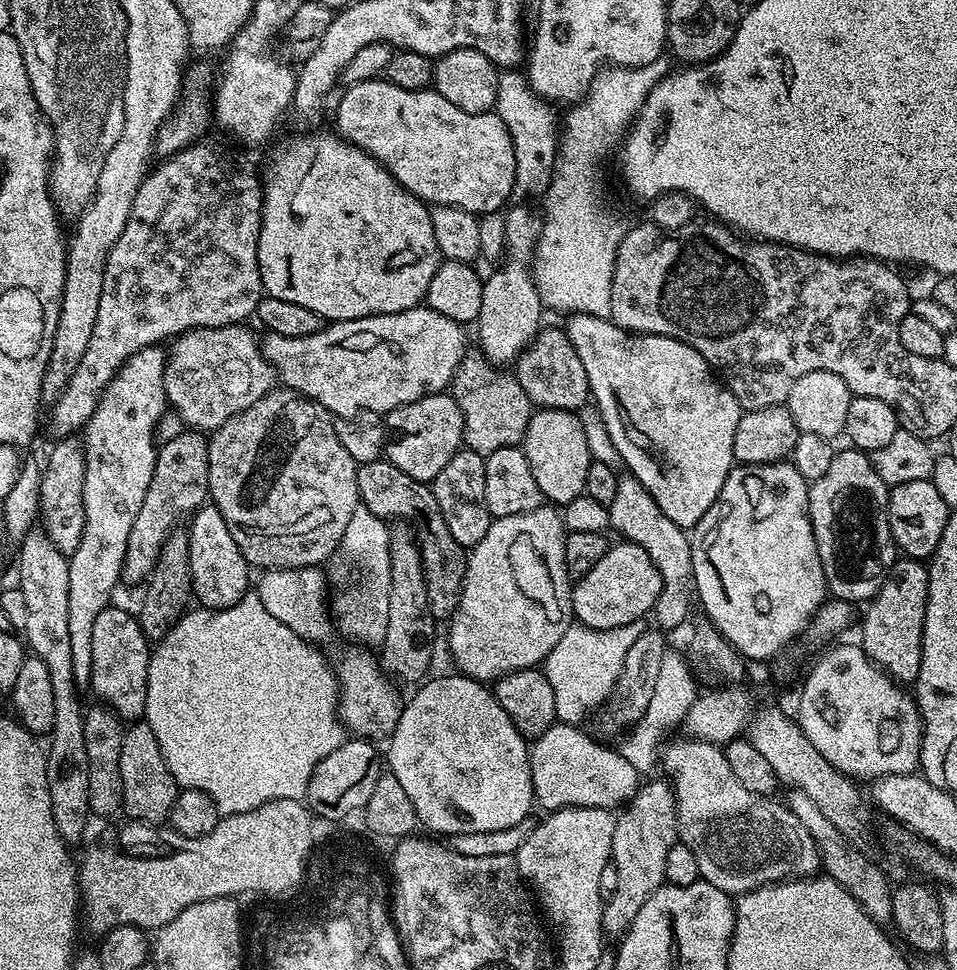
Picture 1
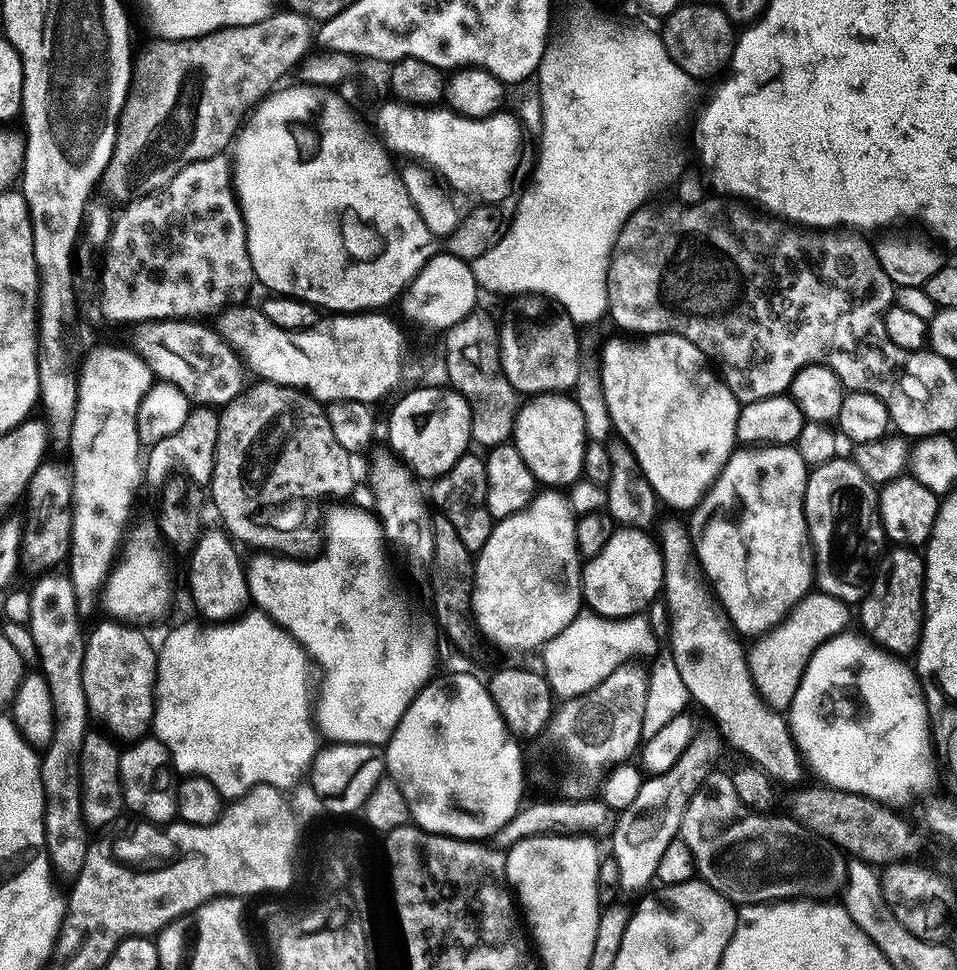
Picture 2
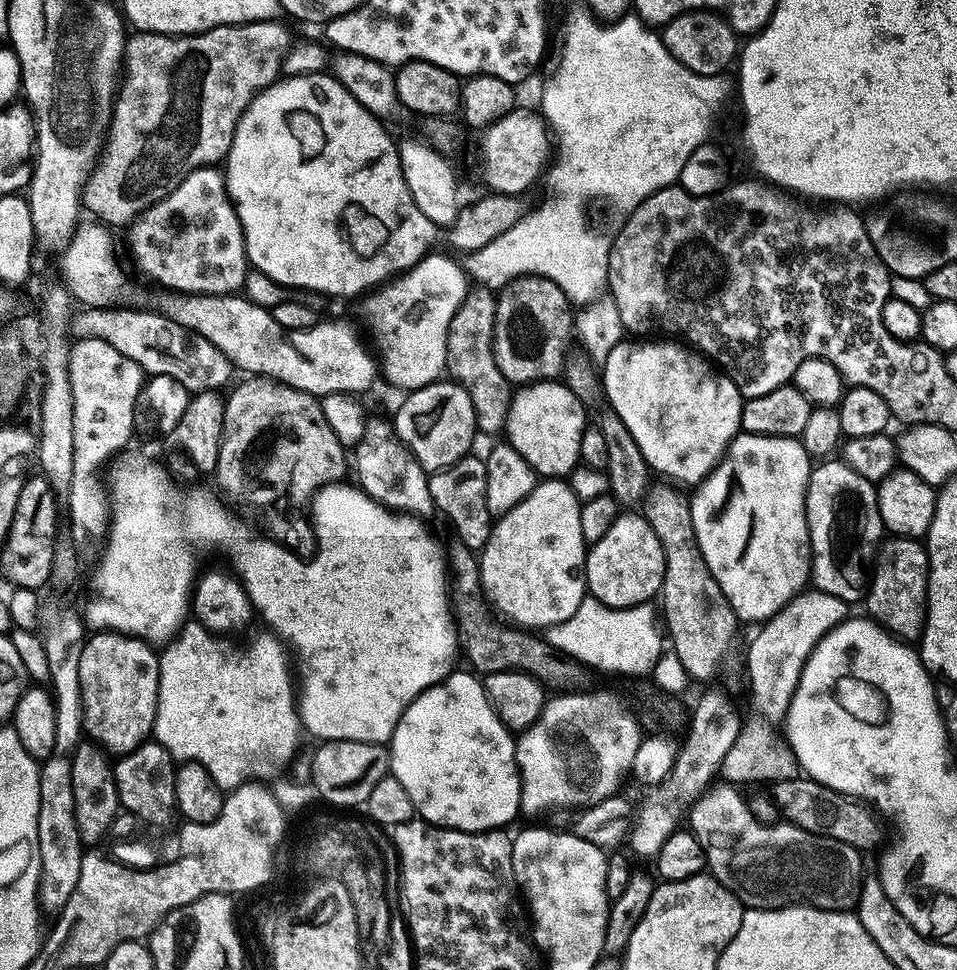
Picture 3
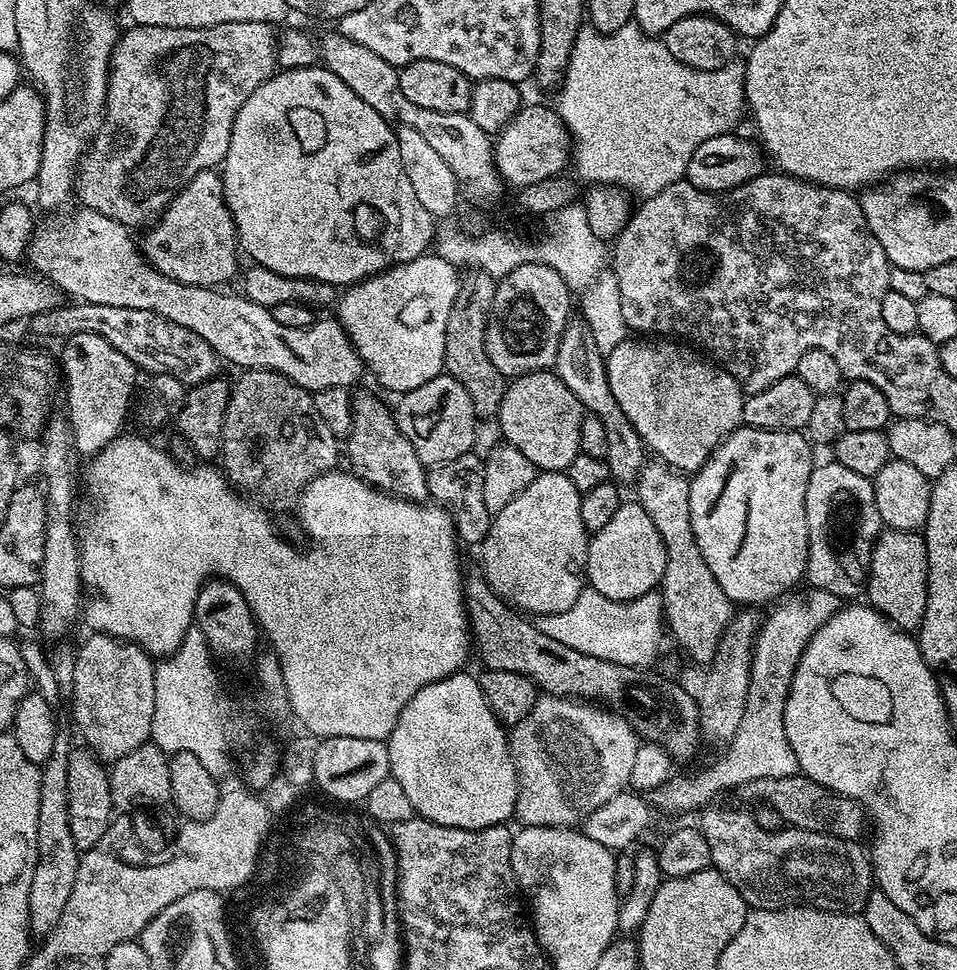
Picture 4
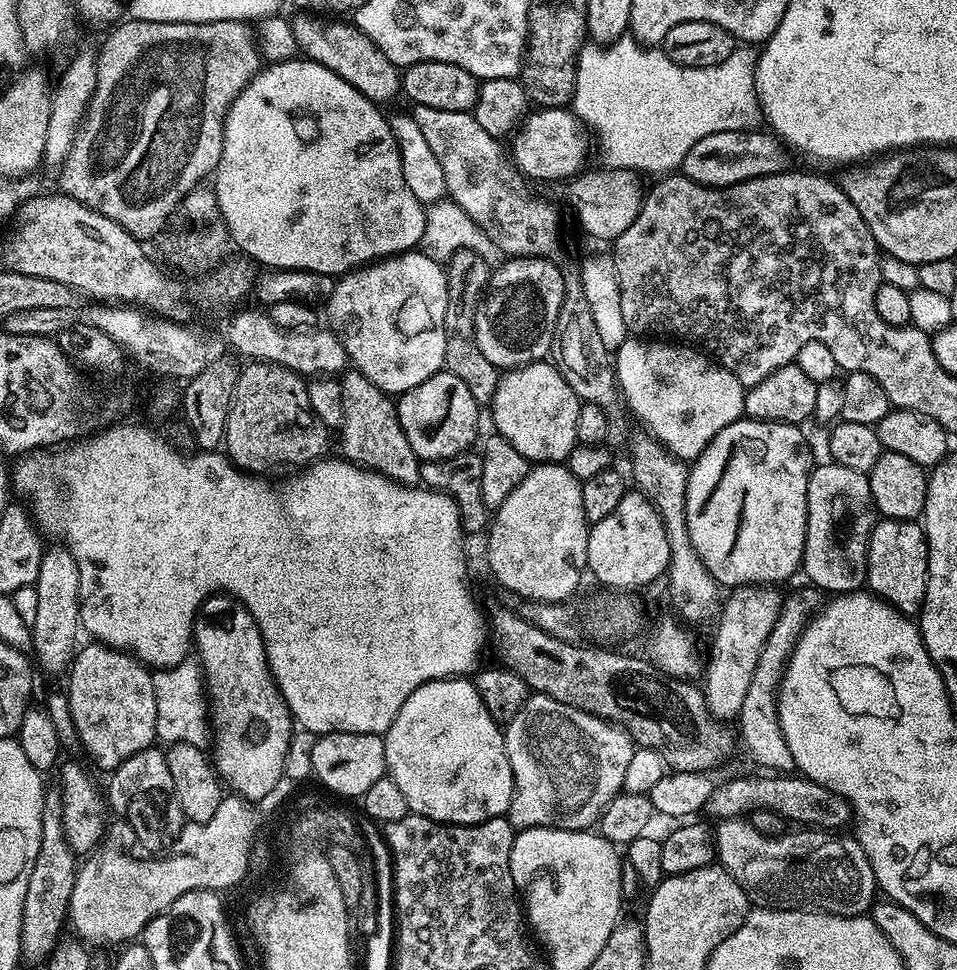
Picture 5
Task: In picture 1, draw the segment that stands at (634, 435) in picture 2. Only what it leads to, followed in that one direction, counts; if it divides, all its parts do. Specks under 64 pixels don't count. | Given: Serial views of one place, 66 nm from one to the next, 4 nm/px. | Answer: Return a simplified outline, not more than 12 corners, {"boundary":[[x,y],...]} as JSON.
{"boundary":[[569,315],[623,466],[695,528],[740,403],[669,336]]}

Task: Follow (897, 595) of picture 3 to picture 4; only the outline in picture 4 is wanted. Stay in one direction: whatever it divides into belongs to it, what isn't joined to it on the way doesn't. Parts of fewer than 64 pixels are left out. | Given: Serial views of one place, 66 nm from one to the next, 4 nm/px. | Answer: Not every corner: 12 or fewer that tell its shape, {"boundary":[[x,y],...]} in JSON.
{"boundary":[[881,531],[866,600],[912,634],[926,614],[919,531]]}

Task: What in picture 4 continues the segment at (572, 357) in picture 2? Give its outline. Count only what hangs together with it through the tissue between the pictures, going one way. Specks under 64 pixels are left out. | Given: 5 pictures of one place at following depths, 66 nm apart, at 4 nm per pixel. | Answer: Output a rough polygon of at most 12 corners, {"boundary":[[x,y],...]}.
{"boundary":[[548,264],[496,280],[486,354],[505,378],[556,363],[573,295]]}

